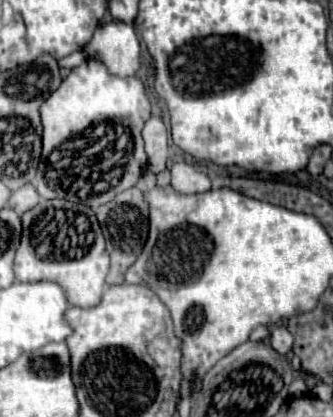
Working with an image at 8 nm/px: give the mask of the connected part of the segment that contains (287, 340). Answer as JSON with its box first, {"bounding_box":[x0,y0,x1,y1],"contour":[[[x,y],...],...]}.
{"bounding_box":[271,325,293,355],"contour":[[[275,325],[271,327],[271,347],[281,353],[281,355],[287,355],[291,351],[291,345],[293,345],[293,337],[291,333],[287,331],[285,325]]]}

